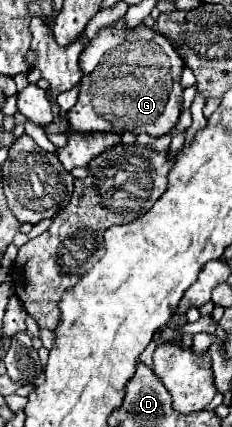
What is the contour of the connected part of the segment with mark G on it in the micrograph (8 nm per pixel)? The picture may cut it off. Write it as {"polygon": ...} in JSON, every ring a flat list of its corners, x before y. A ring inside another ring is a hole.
{"polygon":[[118,20,110,30,100,34,128,34,128,42,122,38,98,36,88,44,104,44,104,56,98,54,96,64,84,64,84,76,80,80,80,96,72,110,66,112,72,132,96,134,96,132,132,132,150,134,160,138,174,132,180,120,182,108,182,58,174,52,174,46,154,28,142,30,126,28,124,20]]}

